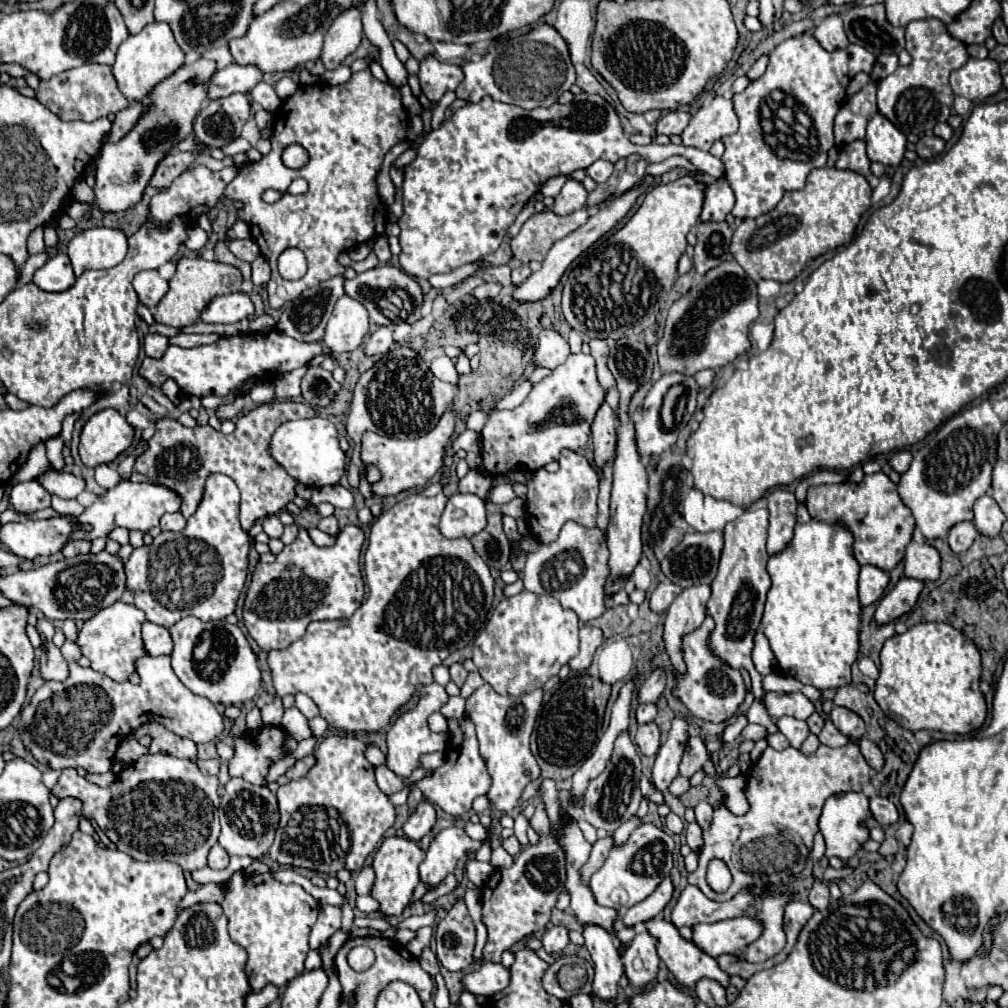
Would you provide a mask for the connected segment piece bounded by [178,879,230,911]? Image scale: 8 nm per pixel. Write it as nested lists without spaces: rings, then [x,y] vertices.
[[[226,879],[226,881],[222,881],[222,883],[206,883],[206,885],[202,885],[198,891],[188,893],[188,895],[180,901],[178,911],[184,911],[184,909],[192,907],[194,903],[202,903],[202,901],[216,901],[216,903],[220,903],[220,901],[224,899],[224,895],[226,895],[228,883],[230,883],[230,879]]]

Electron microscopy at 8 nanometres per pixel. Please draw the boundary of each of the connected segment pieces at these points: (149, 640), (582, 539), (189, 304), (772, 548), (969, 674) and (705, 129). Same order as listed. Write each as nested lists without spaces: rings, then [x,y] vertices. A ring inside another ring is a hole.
[[[146,621],[142,625],[142,641],[144,641],[146,655],[150,655],[150,657],[172,653],[172,639],[170,639],[170,633],[166,627]]]
[[[564,523],[556,541],[548,543],[548,545],[540,545],[534,553],[528,553],[528,561],[526,561],[526,567],[524,567],[524,579],[522,581],[524,581],[524,587],[532,593],[546,593],[546,589],[540,581],[542,567],[552,557],[556,557],[558,553],[564,553],[564,551],[578,551],[580,553],[582,563],[584,563],[582,575],[570,587],[560,589],[560,591],[552,591],[552,595],[562,603],[564,609],[572,609],[582,623],[588,623],[588,621],[600,617],[606,609],[604,607],[604,583],[606,583],[606,575],[608,575],[608,547],[606,547],[606,535],[598,527],[590,529],[590,527],[582,527],[578,523]]]
[[[182,257],[176,263],[176,273],[170,279],[170,289],[158,303],[154,311],[154,319],[158,323],[170,325],[170,327],[184,327],[192,325],[198,321],[202,309],[212,301],[216,295],[226,295],[226,293],[238,293],[242,285],[242,275],[236,267],[224,265],[218,261],[206,261],[202,257]]]
[[[774,489],[768,495],[768,511],[770,511],[770,527],[768,527],[768,555],[780,553],[792,541],[792,529],[796,525],[796,497],[786,489]]]
[[[918,623],[904,635],[894,635],[884,643],[880,651],[880,677],[876,679],[874,699],[880,709],[904,729],[936,729],[942,733],[966,735],[976,731],[986,719],[986,701],[980,693],[980,671],[980,653],[964,633],[948,623]]]
[[[714,97],[708,105],[700,107],[696,115],[692,115],[690,125],[682,131],[682,145],[708,151],[714,141],[732,135],[736,127],[738,117],[734,115],[732,101]]]

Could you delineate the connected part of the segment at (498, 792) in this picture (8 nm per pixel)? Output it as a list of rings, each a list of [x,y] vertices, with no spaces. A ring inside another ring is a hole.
[[[488,683],[476,689],[466,701],[466,713],[476,725],[476,735],[480,741],[480,755],[492,777],[488,791],[488,801],[494,811],[512,811],[522,797],[524,787],[540,777],[540,767],[530,751],[530,735],[534,721],[542,703],[542,689],[536,689],[528,695],[512,697],[496,693]]]

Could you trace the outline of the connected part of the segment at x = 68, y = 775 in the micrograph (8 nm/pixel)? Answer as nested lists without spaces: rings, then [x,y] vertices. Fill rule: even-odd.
[[[158,753],[158,755],[144,755],[138,761],[126,765],[110,787],[98,787],[88,779],[80,777],[76,769],[64,769],[58,783],[50,789],[50,793],[58,799],[64,797],[80,799],[82,819],[96,821],[98,827],[108,835],[108,839],[122,853],[128,853],[136,861],[172,861],[180,865],[182,871],[194,871],[206,867],[208,851],[218,841],[220,833],[218,787],[220,787],[218,777],[202,775],[192,761],[178,757],[164,757]]]

